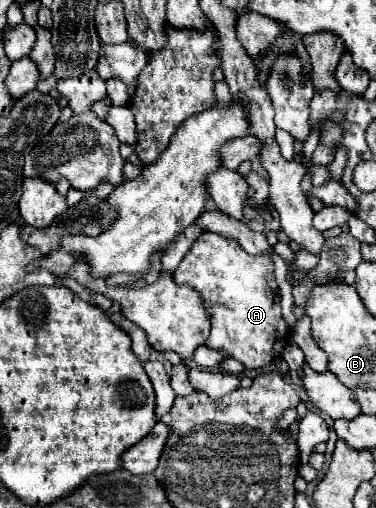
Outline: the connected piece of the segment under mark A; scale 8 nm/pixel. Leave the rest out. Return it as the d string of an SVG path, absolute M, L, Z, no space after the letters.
M203 232L173 272L173 278L177 284L195 288L203 296L205 306L209 306L209 348L229 352L249 370L263 368L271 364L277 354L283 354L289 328L281 316L273 262L267 254L251 256L237 244L237 240L213 232Z

